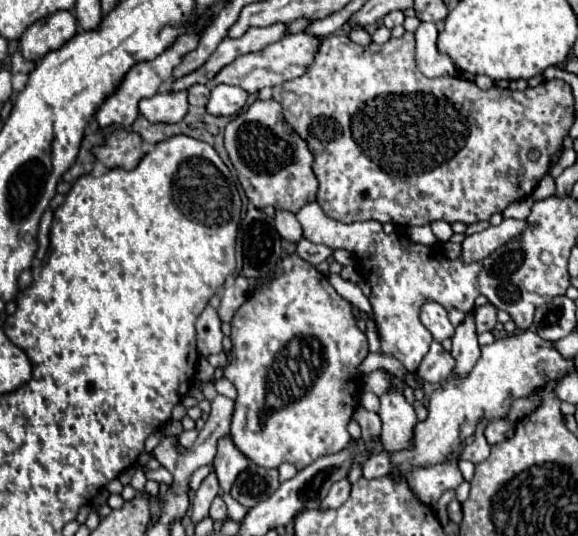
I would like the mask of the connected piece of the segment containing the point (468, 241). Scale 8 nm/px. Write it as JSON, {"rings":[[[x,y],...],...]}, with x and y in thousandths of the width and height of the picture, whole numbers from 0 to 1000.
{"rings":[[[870,409],[870,416],[863,424],[853,424],[849,420],[849,424],[843,424],[832,435],[822,435],[815,442],[804,442],[804,450],[798,453],[798,476],[794,476],[794,483],[801,491],[836,487],[856,465],[863,465],[867,457],[874,457],[884,442],[894,442],[898,435],[905,435],[908,424],[912,424],[908,412]]]}

